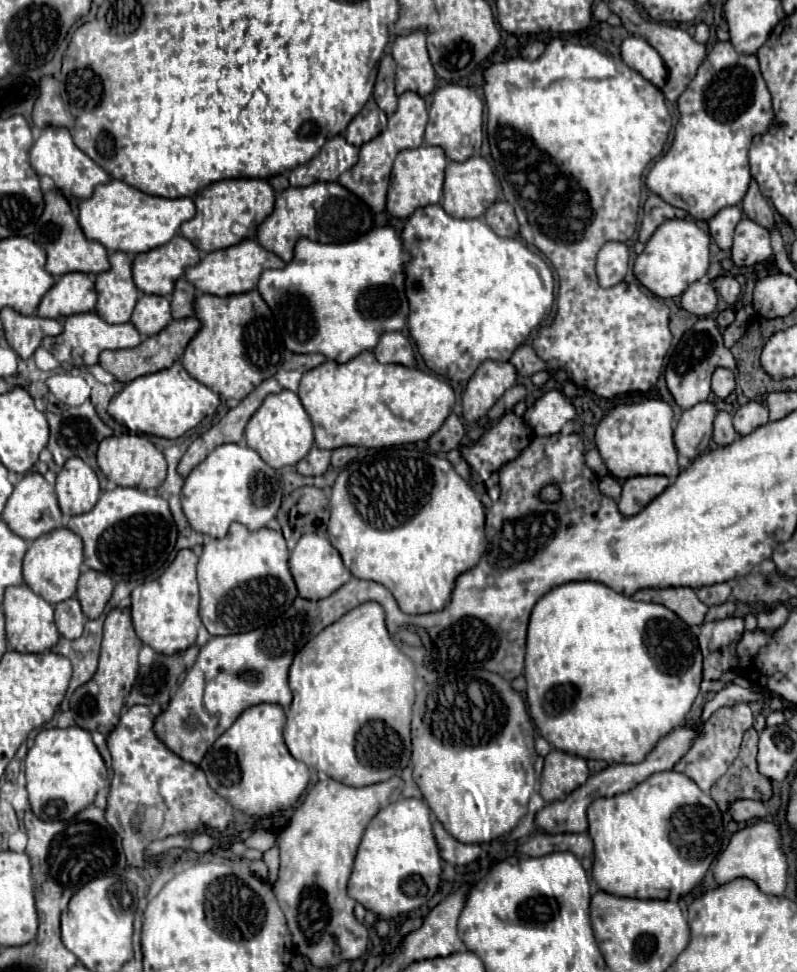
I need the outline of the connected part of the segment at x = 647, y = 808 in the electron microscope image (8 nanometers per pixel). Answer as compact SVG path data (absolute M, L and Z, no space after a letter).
M661 771L647 777L627 793L595 799L589 809L587 833L595 843L593 879L601 891L619 897L635 897L641 901L677 903L705 877L715 855L721 851L723 821L717 803L703 793L697 783L677 771Z

